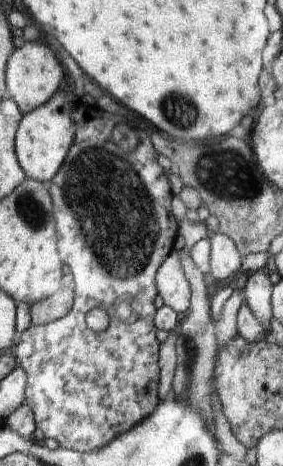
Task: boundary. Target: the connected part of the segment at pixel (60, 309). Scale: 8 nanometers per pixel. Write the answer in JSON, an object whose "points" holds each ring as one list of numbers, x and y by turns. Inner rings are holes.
{"points":[[72,274,62,275,60,290,46,300,30,305,32,325,43,325,68,314,70,304,74,302,75,284]]}

